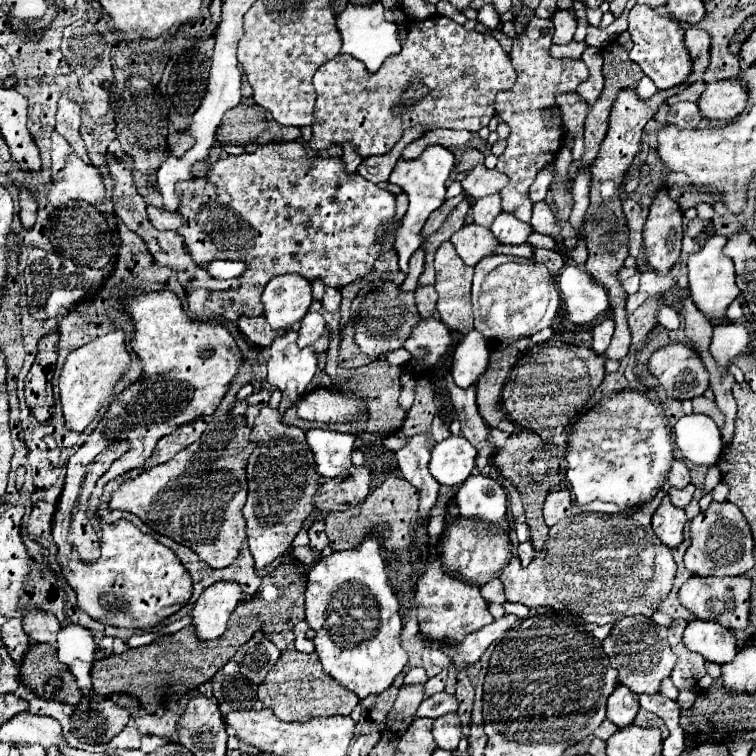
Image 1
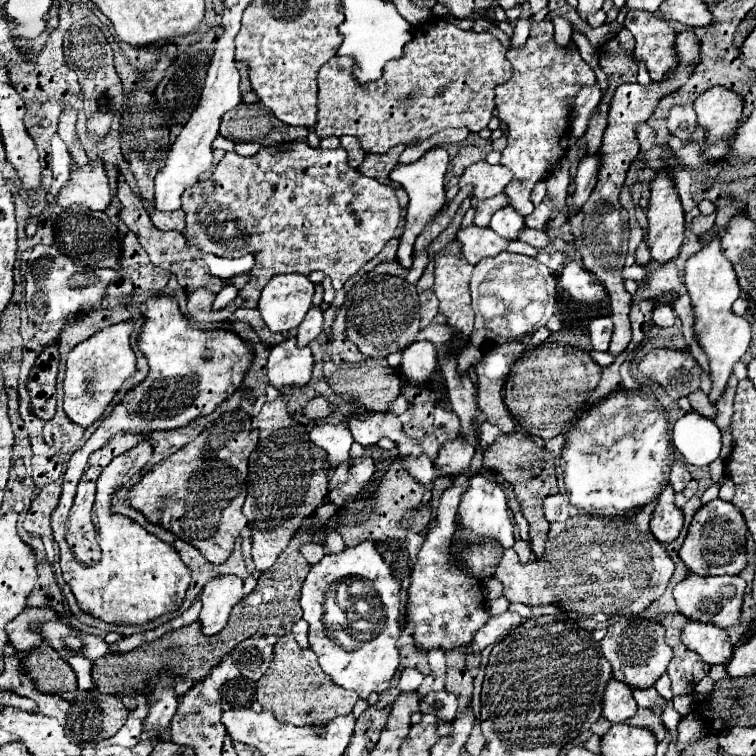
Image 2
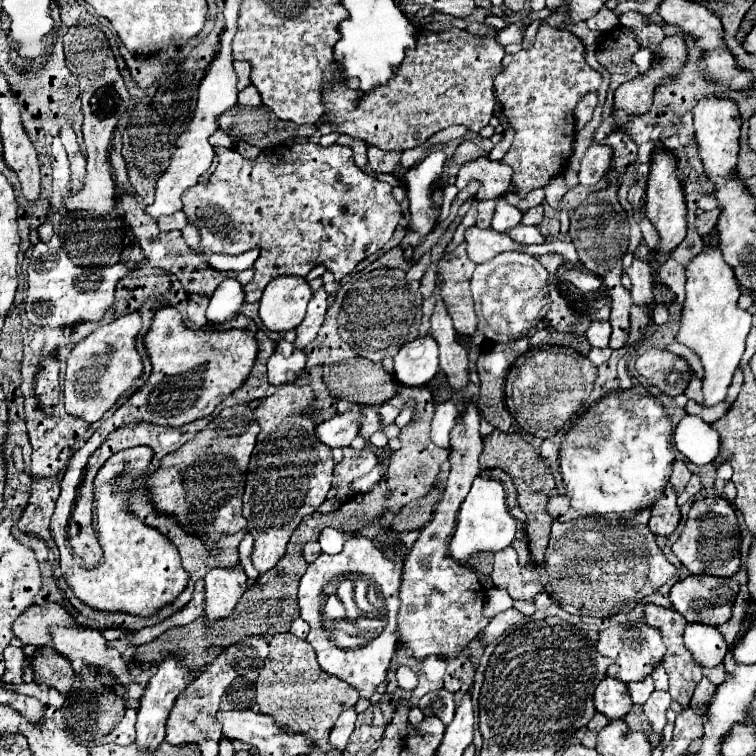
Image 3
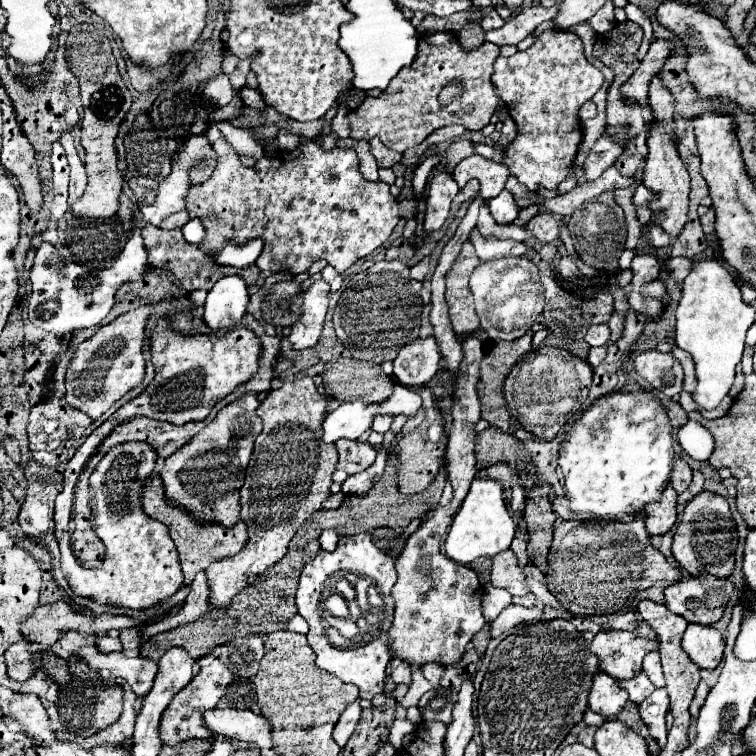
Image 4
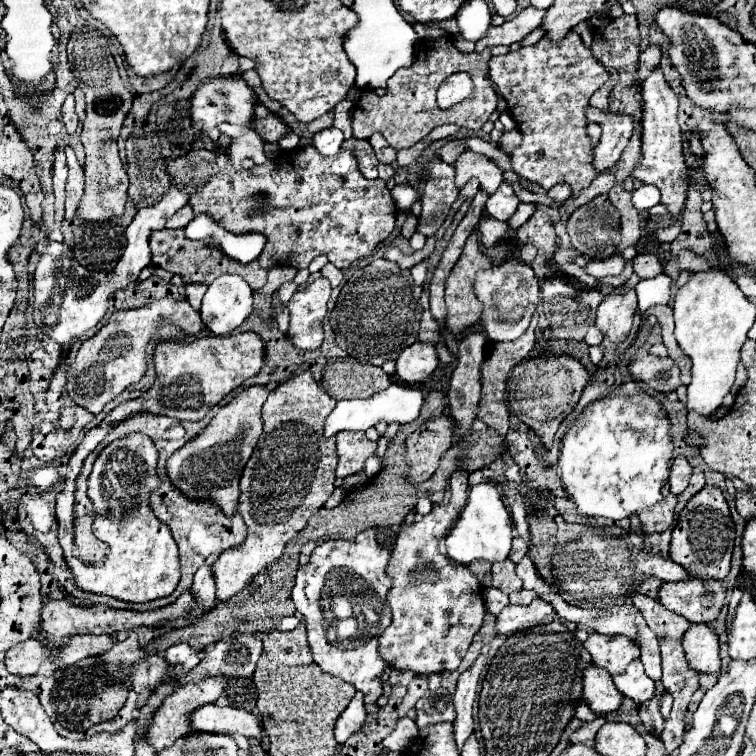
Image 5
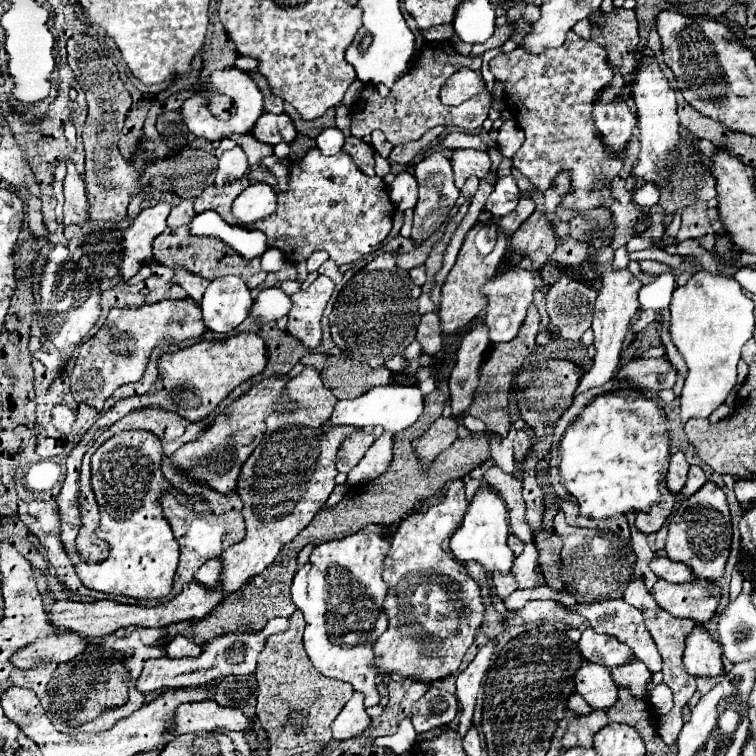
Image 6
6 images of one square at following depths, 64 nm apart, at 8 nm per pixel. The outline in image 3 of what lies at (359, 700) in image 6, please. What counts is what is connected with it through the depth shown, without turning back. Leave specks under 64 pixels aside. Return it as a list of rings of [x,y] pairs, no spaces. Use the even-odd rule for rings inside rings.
[[[348,708],[348,710],[344,710],[344,712],[340,714],[340,718],[336,720],[336,724],[334,724],[332,732],[330,732],[330,744],[332,744],[334,748],[338,748],[338,750],[344,750],[344,748],[346,748],[348,738],[350,738],[350,734],[352,734],[352,730],[354,730],[356,716],[358,716],[358,712],[356,712],[354,708]]]

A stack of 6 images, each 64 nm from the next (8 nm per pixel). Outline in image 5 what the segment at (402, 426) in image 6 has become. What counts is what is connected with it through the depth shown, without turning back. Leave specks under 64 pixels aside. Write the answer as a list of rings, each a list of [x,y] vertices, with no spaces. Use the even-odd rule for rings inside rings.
[[[390,384],[384,392],[376,392],[370,398],[354,398],[354,400],[340,400],[336,404],[336,408],[330,412],[330,416],[326,418],[324,424],[324,436],[332,436],[336,432],[342,430],[350,430],[350,432],[366,432],[368,428],[376,426],[378,422],[386,422],[386,424],[410,424],[418,418],[420,408],[424,402],[424,392],[416,386],[402,386],[402,384]]]

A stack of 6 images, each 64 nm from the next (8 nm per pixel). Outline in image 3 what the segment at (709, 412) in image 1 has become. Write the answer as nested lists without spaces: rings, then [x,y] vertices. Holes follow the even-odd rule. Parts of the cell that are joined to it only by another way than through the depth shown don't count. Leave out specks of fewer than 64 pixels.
[[[692,372],[692,380],[690,380],[690,384],[688,384],[688,390],[684,392],[690,400],[694,400],[694,402],[698,402],[700,404],[700,378],[696,376],[696,372]]]

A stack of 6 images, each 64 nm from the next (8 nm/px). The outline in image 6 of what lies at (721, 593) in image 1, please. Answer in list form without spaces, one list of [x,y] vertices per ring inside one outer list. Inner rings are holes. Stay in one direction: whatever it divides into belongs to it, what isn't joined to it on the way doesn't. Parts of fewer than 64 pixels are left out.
[[[658,578],[650,590],[660,608],[676,618],[688,618],[698,624],[708,622],[718,608],[720,590],[710,580],[694,580],[684,584],[672,584]]]

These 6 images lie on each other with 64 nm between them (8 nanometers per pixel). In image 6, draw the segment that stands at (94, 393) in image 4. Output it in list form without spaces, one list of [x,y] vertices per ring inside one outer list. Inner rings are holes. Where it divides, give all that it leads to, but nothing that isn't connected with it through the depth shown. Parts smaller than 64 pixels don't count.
[[[162,300],[158,304],[150,304],[150,306],[142,306],[142,308],[136,308],[136,310],[130,310],[130,308],[112,308],[108,318],[106,318],[106,324],[88,340],[80,346],[80,354],[76,358],[76,366],[72,370],[72,376],[70,376],[70,390],[72,390],[72,396],[76,402],[84,402],[96,410],[102,410],[104,406],[104,400],[108,396],[112,396],[112,392],[128,382],[138,382],[146,370],[146,364],[150,360],[150,354],[152,350],[158,346],[158,344],[178,344],[182,340],[188,340],[188,338],[200,338],[202,334],[206,332],[206,326],[204,326],[204,320],[200,316],[200,306],[192,300]]]

